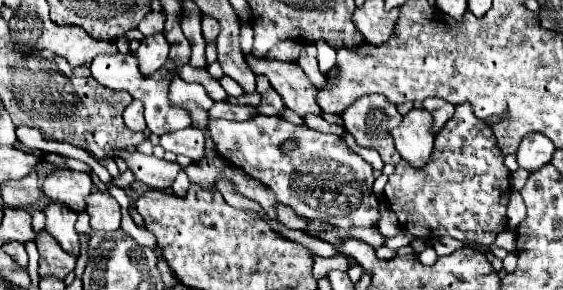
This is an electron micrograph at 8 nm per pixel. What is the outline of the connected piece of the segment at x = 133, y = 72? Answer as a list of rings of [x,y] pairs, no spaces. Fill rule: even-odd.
[[[120,52],[110,54],[110,56],[106,56],[106,54],[96,56],[90,64],[90,70],[92,70],[92,76],[96,78],[96,82],[100,82],[102,86],[112,88],[112,90],[126,90],[132,98],[138,98],[144,102],[144,116],[146,116],[148,130],[152,134],[164,136],[168,132],[176,132],[176,130],[190,126],[188,112],[182,110],[180,106],[170,106],[170,102],[168,102],[168,86],[170,86],[172,76],[176,76],[176,68],[172,68],[172,60],[168,60],[164,64],[164,68],[160,72],[156,72],[156,76],[148,76],[148,78],[140,76],[140,70],[136,68],[136,56],[134,54],[122,56]]]

